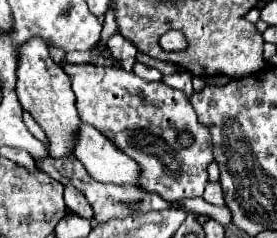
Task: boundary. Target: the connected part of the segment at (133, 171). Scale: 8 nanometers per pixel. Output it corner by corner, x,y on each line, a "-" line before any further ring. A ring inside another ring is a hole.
81,124
77,132
75,158
87,168
89,176
105,184
139,184
139,164
131,160
125,152
119,152
107,136
89,124

